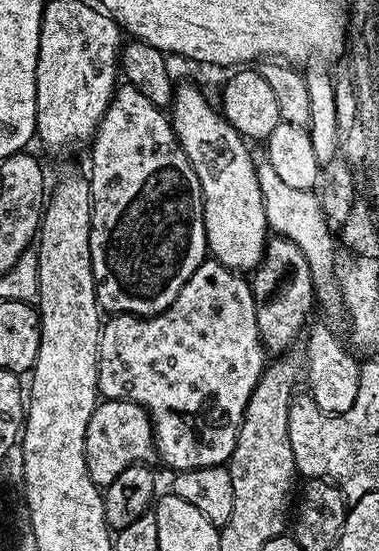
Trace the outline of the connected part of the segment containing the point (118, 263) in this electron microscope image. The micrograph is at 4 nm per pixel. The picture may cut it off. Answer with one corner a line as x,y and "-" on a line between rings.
126,83
120,84
116,88
113,99
101,119
93,140
90,142
90,149
91,234
89,235
89,251
91,252
91,266
95,280
95,298
99,300
100,310
106,311
108,314
132,313
134,317
151,317
155,313
165,311
165,307
169,307
169,303
173,303
173,299
177,299
181,287
185,287
185,283
189,283
189,275
193,275
193,271
197,271
197,267
208,256
207,232
203,222
201,183
197,179
185,151
179,146
168,114
164,110
158,109
153,103
149,103
149,99
145,99
145,95
141,95
141,91
137,91
137,87

